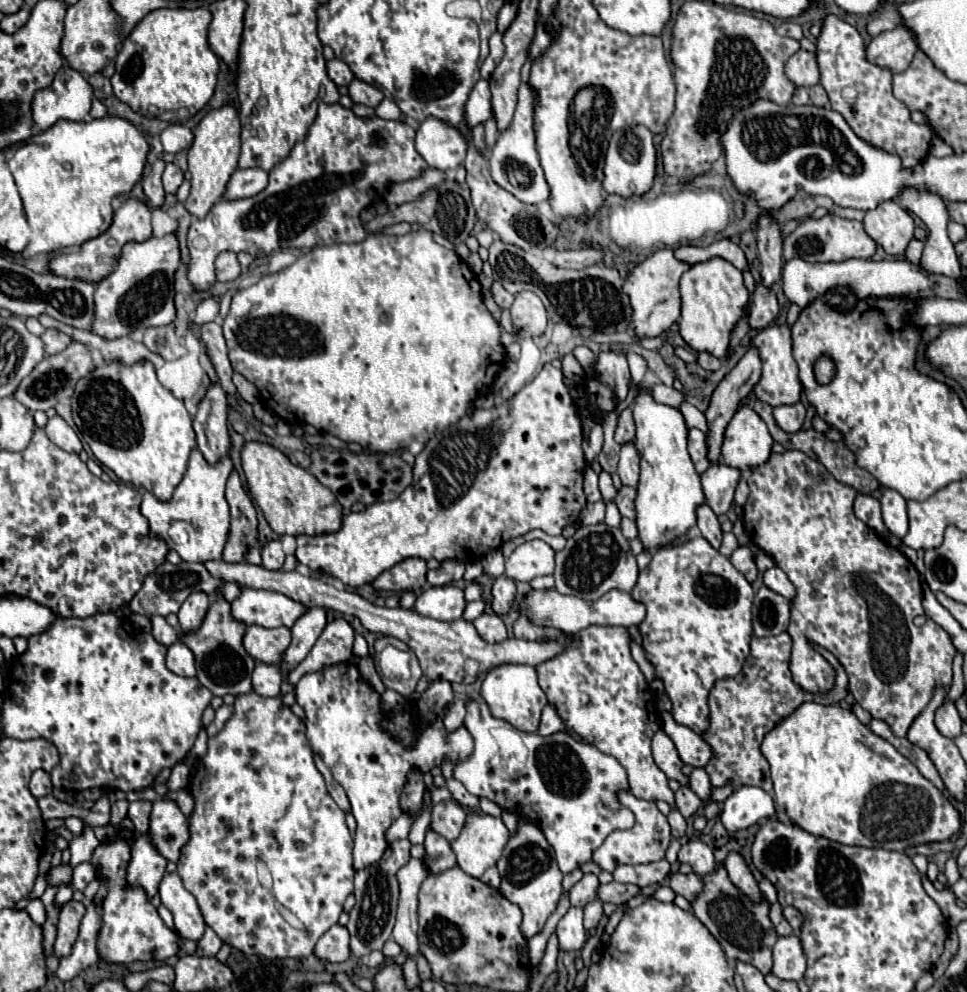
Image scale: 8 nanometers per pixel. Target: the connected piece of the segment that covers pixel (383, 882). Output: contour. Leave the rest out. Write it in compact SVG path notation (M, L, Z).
M397 839L389 845L389 857L383 857L381 861L355 871L355 907L349 913L347 929L351 933L351 953L355 957L369 955L375 949L381 949L383 943L391 937L393 925L395 925L395 911L397 911L397 899L399 899L399 883L395 873L409 861L409 847L411 843L407 839Z

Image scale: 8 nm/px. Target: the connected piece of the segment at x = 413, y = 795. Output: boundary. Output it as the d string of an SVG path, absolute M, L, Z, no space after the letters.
M413 771L409 775L409 781L401 793L401 809L405 813L417 813L423 805L423 793L425 793L425 785L423 785L423 773Z

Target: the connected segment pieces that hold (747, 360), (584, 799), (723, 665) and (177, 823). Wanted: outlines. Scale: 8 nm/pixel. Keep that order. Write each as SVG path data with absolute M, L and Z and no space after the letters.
M749 349L741 361L719 381L719 385L715 387L713 395L711 395L711 401L709 401L709 407L705 411L705 417L707 417L707 425L709 425L709 431L707 431L707 447L709 447L709 463L711 465L717 465L719 459L721 459L721 443L723 443L723 433L725 433L725 427L727 423L731 421L731 417L735 415L737 411L737 405L751 395L753 391L753 385L759 381L761 377L761 359L759 359L759 353L757 349Z
M471 701L467 705L465 727L475 739L475 751L467 761L457 763L457 767L453 769L453 777L461 781L469 793L477 797L487 797L489 801L497 803L501 809L509 813L533 819L533 823L541 827L547 841L555 849L557 863L563 873L571 873L583 863L591 861L593 851L605 841L605 837L611 831L633 827L635 823L633 813L627 807L621 807L621 803L617 803L617 791L629 789L627 775L625 769L617 763L617 759L613 759L611 755L597 751L597 747L577 739L567 731L557 731L547 737L541 737L537 733L527 733L527 743L525 743L523 733L515 729L511 723L493 717L485 701L479 701L479 705Z
M695 537L683 545L657 549L647 569L639 573L637 585L631 593L635 601L645 603L647 607L647 617L639 629L645 637L643 647L647 659L655 665L655 675L663 679L665 693L671 697L671 715L679 725L685 725L701 735L701 731L709 727L707 693L715 681L735 677L749 655L749 641L753 635L751 605L755 593L747 579L731 565L731 561L711 547L705 537Z
M153 801L151 821L149 821L149 837L159 855L167 861L177 861L181 847L189 839L187 817L181 813L177 803L173 801Z

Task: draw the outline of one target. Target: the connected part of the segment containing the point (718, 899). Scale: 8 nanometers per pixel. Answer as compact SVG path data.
M723 865L703 877L703 889L691 901L693 915L711 931L711 935L721 943L725 955L735 961L749 963L757 967L763 975L771 971L773 959L771 949L777 941L775 927L769 919L769 901L761 895L761 901L751 901L747 895L741 895L737 887L731 883Z

